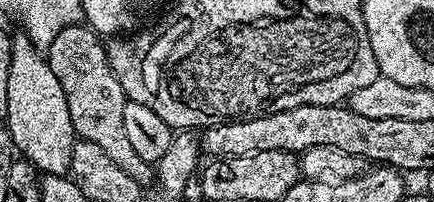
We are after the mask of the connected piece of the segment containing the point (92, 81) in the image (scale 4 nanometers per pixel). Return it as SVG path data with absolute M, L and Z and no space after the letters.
M85 23L69 25L60 31L60 35L56 35L44 56L50 62L52 75L56 75L56 79L60 79L60 87L64 87L64 95L68 99L68 115L72 115L75 134L81 140L96 143L96 147L102 148L104 155L108 155L108 159L112 159L120 171L132 175L132 179L136 179L139 185L149 186L155 180L156 173L151 162L136 155L128 134L124 131L126 93L108 63L103 38Z

